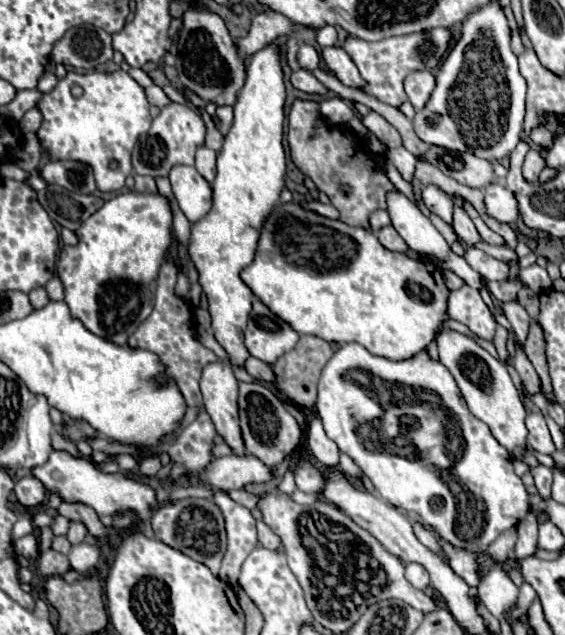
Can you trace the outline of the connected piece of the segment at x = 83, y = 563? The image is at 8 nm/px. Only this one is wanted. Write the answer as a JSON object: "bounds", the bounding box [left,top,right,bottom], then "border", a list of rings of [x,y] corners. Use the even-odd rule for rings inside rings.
{"bounds":[68,542,100,572],"border":[[[82,542],[82,544],[76,544],[76,546],[70,548],[68,558],[70,558],[70,566],[72,566],[74,570],[86,572],[88,568],[96,566],[96,562],[98,562],[98,558],[100,558],[100,548]]]}

